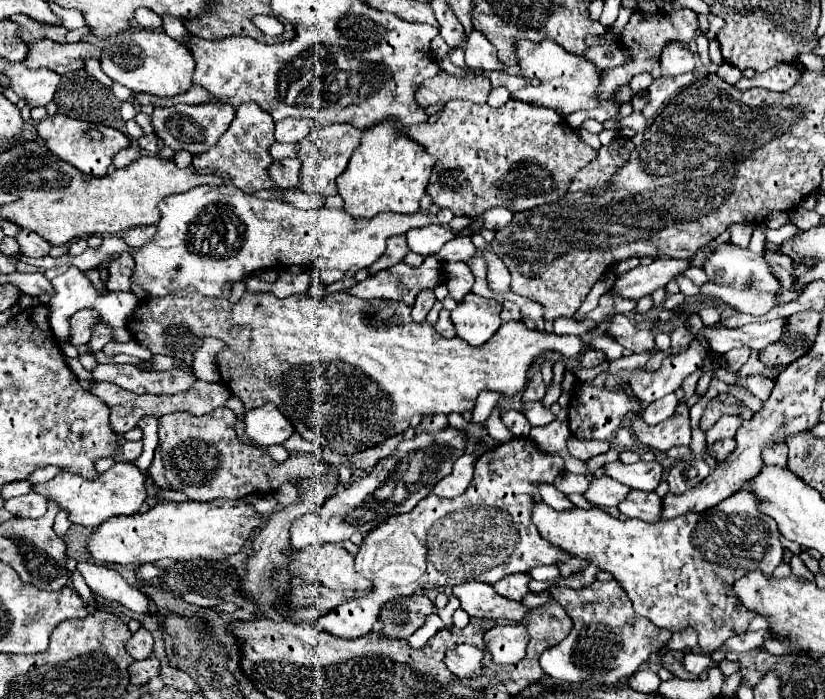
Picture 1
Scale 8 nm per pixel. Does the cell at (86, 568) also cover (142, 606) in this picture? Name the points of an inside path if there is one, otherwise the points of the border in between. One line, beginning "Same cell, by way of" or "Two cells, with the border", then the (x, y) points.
Same cell, by way of (116, 591)

